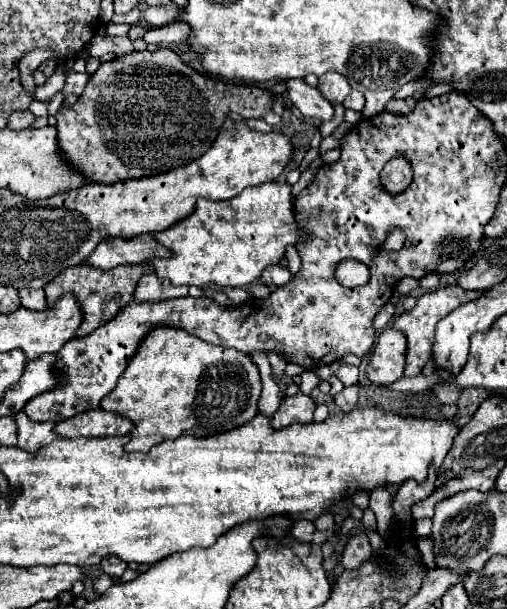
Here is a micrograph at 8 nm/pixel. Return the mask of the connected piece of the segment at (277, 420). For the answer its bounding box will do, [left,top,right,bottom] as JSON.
[270,392,314,430]

